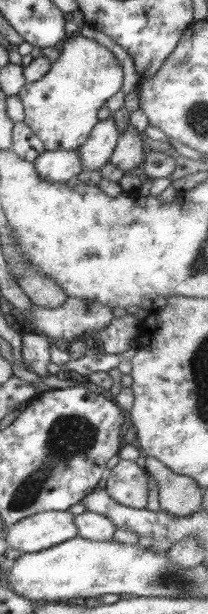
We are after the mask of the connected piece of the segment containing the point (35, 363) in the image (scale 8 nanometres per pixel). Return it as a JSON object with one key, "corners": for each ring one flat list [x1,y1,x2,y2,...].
{"corners":[[23,334,23,366,27,370,36,372,41,377,47,377,50,373,47,371,47,365,51,362,49,348,56,345,63,351,68,351,70,344,63,338,49,338,39,336,39,334]]}

